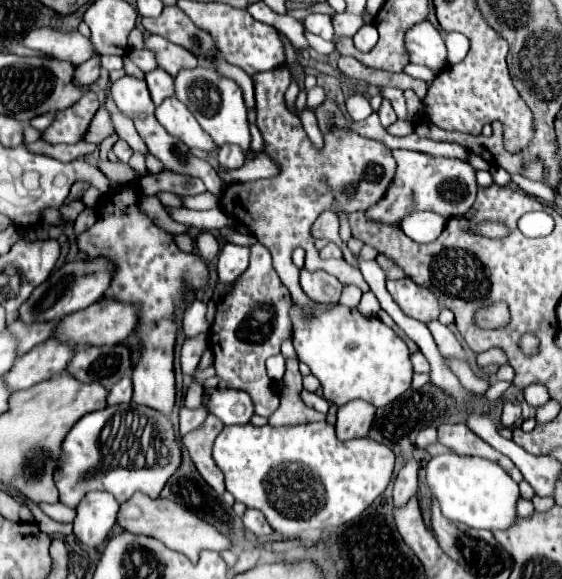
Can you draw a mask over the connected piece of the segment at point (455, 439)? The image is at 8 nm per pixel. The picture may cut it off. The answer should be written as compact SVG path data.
M458 423L458 425L442 425L438 427L438 441L442 445L446 445L452 453L456 455L468 455L468 457L484 457L488 461L498 463L502 469L506 469L512 479L516 479L516 465L512 465L512 461L498 453L496 449L492 449L486 441L482 441L480 437L476 437L466 425Z

